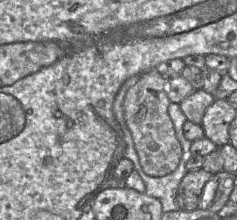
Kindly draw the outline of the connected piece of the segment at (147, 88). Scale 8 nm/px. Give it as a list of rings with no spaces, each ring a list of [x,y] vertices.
[[[156,70],[145,72],[129,88],[123,101],[125,123],[132,135],[139,163],[144,173],[151,177],[164,177],[175,171],[183,153],[168,113],[167,82],[168,78]]]

